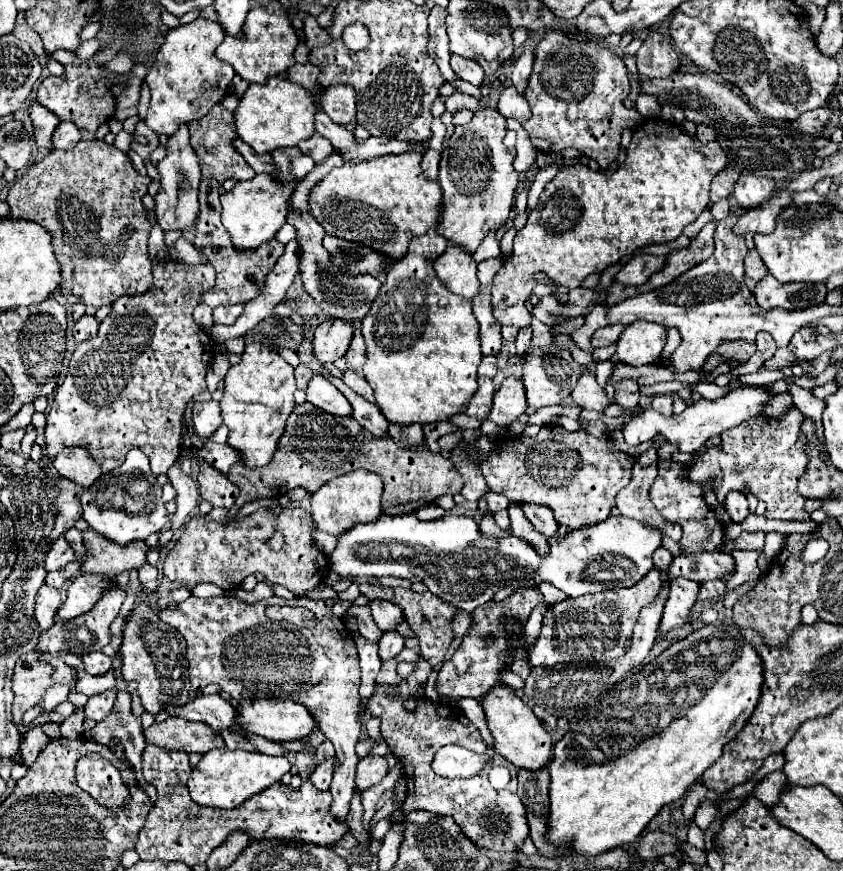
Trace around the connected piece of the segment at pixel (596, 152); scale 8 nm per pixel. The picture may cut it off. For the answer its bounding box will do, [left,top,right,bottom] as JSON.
[522,31,640,169]

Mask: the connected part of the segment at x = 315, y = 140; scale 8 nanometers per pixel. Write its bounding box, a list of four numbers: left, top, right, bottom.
[298,133,334,163]

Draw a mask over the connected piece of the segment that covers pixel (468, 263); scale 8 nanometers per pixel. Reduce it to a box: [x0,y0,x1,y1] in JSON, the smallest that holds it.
[434,247,478,299]

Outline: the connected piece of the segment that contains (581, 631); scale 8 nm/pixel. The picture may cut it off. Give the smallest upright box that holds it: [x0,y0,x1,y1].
[528,567,662,667]

